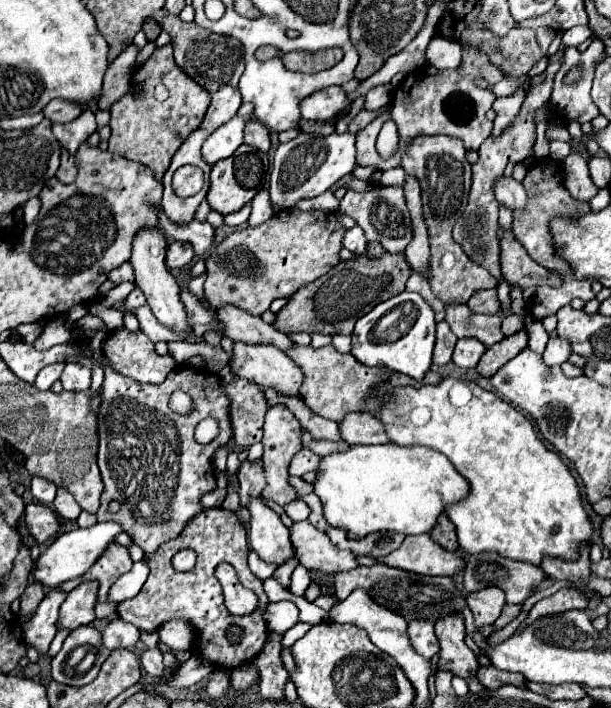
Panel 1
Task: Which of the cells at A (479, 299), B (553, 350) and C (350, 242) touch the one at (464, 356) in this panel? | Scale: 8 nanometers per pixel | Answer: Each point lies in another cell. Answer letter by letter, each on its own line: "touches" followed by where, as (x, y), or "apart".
A: apart
B: apart
C: apart

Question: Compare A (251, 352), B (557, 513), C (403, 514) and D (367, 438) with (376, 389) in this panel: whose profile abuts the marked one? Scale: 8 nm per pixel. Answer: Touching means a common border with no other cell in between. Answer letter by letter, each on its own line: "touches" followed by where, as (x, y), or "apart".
A: touches (300, 369)
B: touches (408, 386)
C: apart
D: touches (358, 412)

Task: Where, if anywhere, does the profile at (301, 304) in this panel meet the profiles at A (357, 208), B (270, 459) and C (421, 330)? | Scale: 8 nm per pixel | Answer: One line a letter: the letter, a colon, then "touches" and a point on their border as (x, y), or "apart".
A: touches (394, 253)
B: apart
C: touches (374, 307)

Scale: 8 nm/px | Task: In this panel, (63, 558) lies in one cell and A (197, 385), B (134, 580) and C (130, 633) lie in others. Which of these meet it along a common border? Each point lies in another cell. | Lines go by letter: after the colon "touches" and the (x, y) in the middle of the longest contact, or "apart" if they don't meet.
A: touches (113, 521)
B: apart
C: apart

